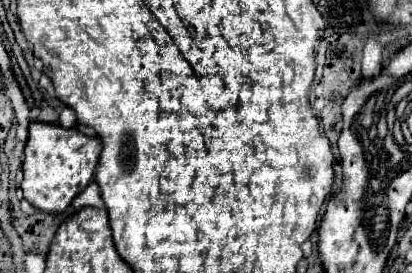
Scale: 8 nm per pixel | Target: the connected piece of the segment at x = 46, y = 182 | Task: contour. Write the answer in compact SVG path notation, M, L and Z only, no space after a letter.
M30 123L30 135L26 143L24 159L24 181L22 191L24 199L40 211L62 213L72 199L86 189L90 183L102 143L98 137L86 137L78 129L64 129L60 125L48 123Z

